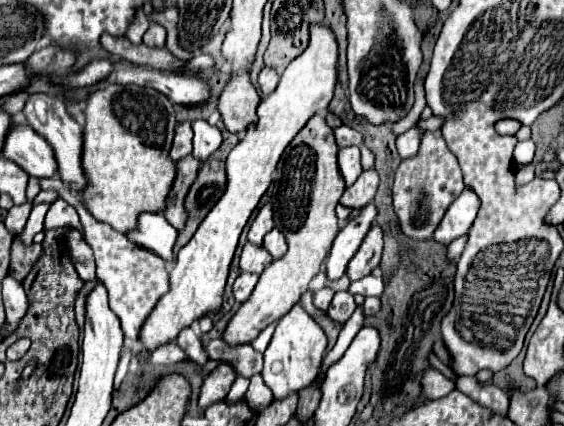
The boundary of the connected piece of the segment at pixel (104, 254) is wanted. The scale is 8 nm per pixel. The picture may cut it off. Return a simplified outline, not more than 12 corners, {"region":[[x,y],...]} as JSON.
{"region":[[77,206],[124,347],[169,290],[165,260]]}

